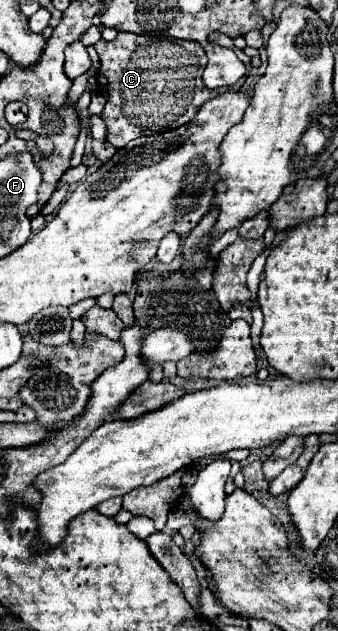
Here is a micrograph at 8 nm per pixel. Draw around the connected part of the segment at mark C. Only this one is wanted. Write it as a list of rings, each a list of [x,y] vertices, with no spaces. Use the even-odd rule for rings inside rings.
[[[119,32],[113,42],[97,42],[95,50],[101,58],[101,68],[97,72],[99,90],[105,94],[107,104],[101,112],[101,118],[107,126],[107,140],[123,148],[127,142],[149,136],[155,130],[165,132],[173,130],[183,124],[183,98],[185,92],[195,92],[197,86],[203,86],[201,74],[205,70],[205,50],[199,42],[191,40],[173,40],[173,38],[155,38],[155,36],[141,36],[131,32]]]

